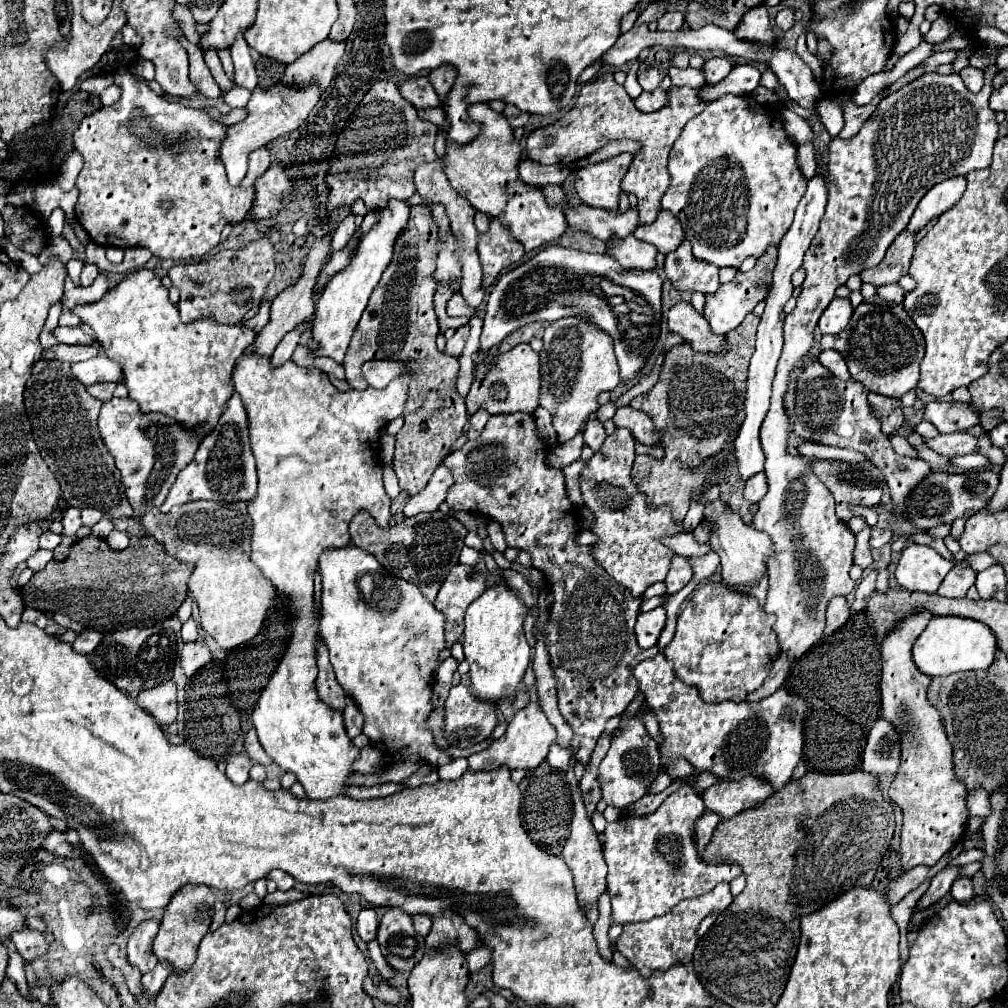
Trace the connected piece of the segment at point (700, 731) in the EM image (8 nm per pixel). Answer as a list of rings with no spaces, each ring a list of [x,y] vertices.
[[[662,653],[636,665],[634,677],[638,681],[638,691],[644,693],[644,701],[648,703],[648,707],[652,709],[652,713],[658,717],[658,723],[660,723],[660,737],[662,737],[660,767],[662,769],[674,759],[684,757],[696,771],[710,771],[722,781],[740,781],[744,777],[766,779],[766,783],[772,785],[774,793],[778,793],[792,779],[792,773],[802,759],[802,745],[804,745],[802,719],[806,713],[806,705],[804,701],[800,701],[800,697],[792,697],[784,689],[778,689],[774,695],[758,703],[724,701],[724,703],[712,705],[702,701],[696,689],[684,685],[680,679],[674,677],[672,665],[668,665]]]

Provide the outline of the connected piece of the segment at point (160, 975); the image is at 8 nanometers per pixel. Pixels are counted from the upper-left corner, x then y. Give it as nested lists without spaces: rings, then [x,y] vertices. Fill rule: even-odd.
[[[158,961],[158,965],[156,965],[152,971],[148,971],[148,973],[142,975],[144,995],[146,995],[146,997],[154,997],[154,995],[162,989],[164,981],[168,979],[168,975],[170,975],[172,971],[174,971],[174,969],[172,969],[172,965],[170,965],[168,961]]]

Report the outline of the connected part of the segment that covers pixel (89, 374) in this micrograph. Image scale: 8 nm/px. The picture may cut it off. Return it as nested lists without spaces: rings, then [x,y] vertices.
[[[98,355],[98,357],[92,357],[88,361],[74,363],[72,373],[86,387],[96,385],[96,383],[106,383],[106,381],[122,381],[120,365],[116,365],[106,355]]]

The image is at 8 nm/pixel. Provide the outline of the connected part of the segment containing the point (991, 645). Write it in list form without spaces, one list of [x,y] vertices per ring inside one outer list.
[[[934,615],[930,623],[926,625],[926,629],[922,631],[922,635],[914,641],[912,659],[922,673],[930,677],[936,677],[936,675],[944,677],[944,675],[958,673],[958,671],[986,669],[990,661],[994,659],[996,649],[998,649],[996,637],[992,635],[992,631],[986,629],[984,623],[974,621],[974,619],[954,617],[954,615],[948,615],[948,617]]]

